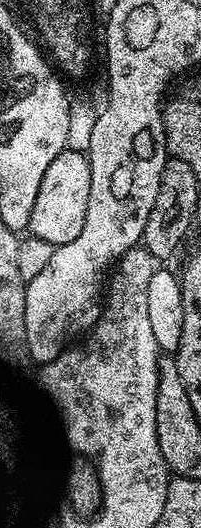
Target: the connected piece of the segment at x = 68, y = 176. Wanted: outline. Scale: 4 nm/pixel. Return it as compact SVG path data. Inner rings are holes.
M63 150L56 160L52 160L52 164L48 164L48 172L44 172L44 180L40 180L40 192L32 212L29 233L35 238L48 240L54 247L76 240L90 211L91 192L92 168L89 157L80 150Z

